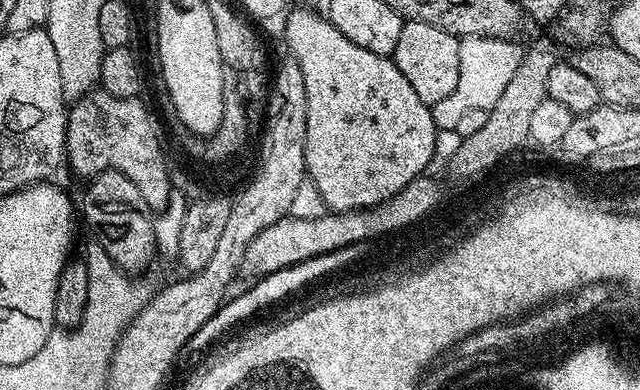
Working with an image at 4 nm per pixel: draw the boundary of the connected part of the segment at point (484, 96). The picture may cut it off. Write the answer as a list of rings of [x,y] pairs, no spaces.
[[[465,38],[459,43],[459,79],[457,88],[453,88],[451,95],[445,100],[441,100],[435,106],[431,107],[431,115],[435,121],[436,127],[440,131],[448,130],[454,132],[457,128],[457,120],[461,120],[464,112],[473,112],[474,110],[486,110],[490,112],[500,100],[501,94],[505,92],[509,82],[513,80],[514,73],[522,64],[525,55],[524,47],[518,46],[518,41],[505,38]]]

